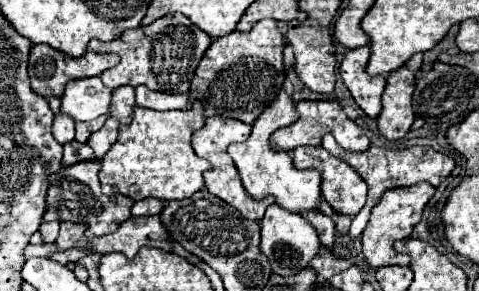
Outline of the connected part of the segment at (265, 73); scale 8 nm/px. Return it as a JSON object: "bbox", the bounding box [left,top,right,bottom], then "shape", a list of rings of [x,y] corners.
{"bbox":[191,18,285,124],"shape":[[[271,18],[257,22],[249,32],[235,30],[213,40],[191,80],[191,100],[199,100],[205,106],[205,118],[217,114],[253,124],[259,114],[277,98],[279,90],[283,90],[283,48],[285,40],[277,28],[277,22]]]}

